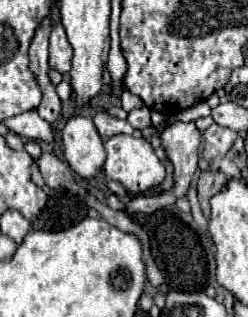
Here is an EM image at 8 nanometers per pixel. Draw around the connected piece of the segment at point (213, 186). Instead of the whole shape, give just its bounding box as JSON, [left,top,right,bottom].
[198,170,226,216]

